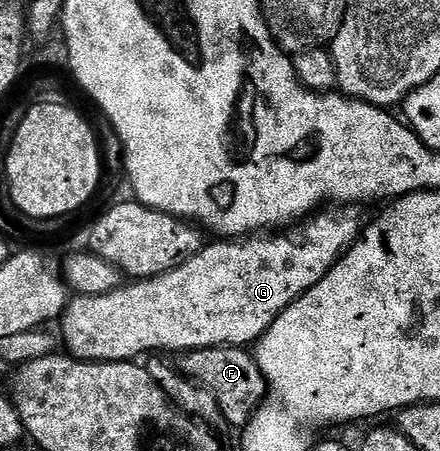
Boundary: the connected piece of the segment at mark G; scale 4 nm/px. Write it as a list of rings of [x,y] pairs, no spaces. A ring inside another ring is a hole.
[[[336,206],[333,212],[324,212],[328,210],[320,210],[317,211],[315,214],[307,217],[303,222],[297,223],[295,226],[289,227],[287,230],[281,231],[279,234],[260,234],[257,235],[255,238],[228,238],[225,239],[223,242],[216,242],[220,244],[212,244],[212,242],[205,243],[204,248],[198,253],[194,254],[194,258],[190,258],[183,264],[180,268],[175,268],[174,270],[170,270],[169,272],[164,272],[160,276],[151,276],[149,280],[142,280],[139,282],[128,282],[125,283],[123,286],[114,289],[113,292],[110,294],[102,294],[101,296],[76,296],[75,298],[69,299],[68,306],[64,310],[64,315],[59,317],[58,325],[60,324],[60,332],[59,335],[62,337],[62,344],[64,344],[69,353],[75,359],[78,360],[87,360],[89,362],[103,362],[109,364],[110,362],[118,362],[119,360],[125,362],[132,362],[135,361],[137,358],[136,356],[140,356],[143,352],[148,352],[147,354],[172,354],[168,352],[176,352],[175,354],[183,354],[185,352],[193,352],[196,348],[222,348],[225,346],[252,346],[255,345],[256,341],[260,339],[261,336],[264,335],[264,331],[267,330],[270,325],[274,322],[274,318],[278,318],[278,314],[282,314],[286,309],[292,305],[292,303],[299,298],[302,294],[306,294],[306,290],[310,290],[314,286],[318,286],[318,282],[322,282],[322,278],[326,278],[326,274],[329,272],[331,268],[340,260],[341,256],[344,255],[345,252],[348,251],[349,248],[352,247],[353,244],[356,243],[358,237],[361,235],[362,232],[362,223],[360,224],[360,216],[355,211],[357,210],[355,207],[352,206]]]

